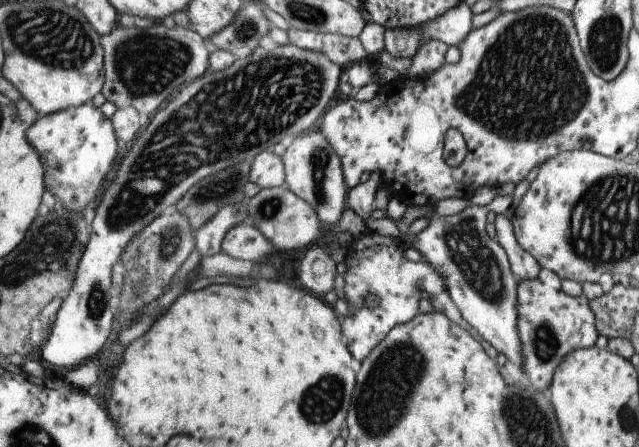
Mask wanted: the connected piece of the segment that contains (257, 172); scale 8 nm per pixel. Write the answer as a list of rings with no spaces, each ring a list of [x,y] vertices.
[[[271,152],[260,153],[252,160],[250,174],[251,181],[261,186],[261,190],[286,185],[286,163],[282,156]]]

